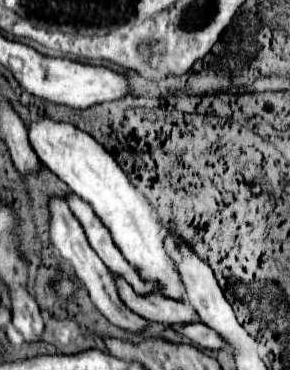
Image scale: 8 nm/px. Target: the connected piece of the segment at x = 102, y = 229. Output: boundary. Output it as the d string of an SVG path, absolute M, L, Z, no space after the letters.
M68 194L66 202L68 202L70 210L74 212L74 216L80 220L80 224L84 226L84 232L86 232L90 246L94 248L94 252L102 258L102 262L112 272L124 276L126 282L130 282L136 288L136 292L140 292L140 294L158 292L156 284L144 284L144 282L138 280L136 270L120 256L120 250L114 246L110 230L104 226L104 222L94 214L94 210L84 200L80 200L76 194Z

